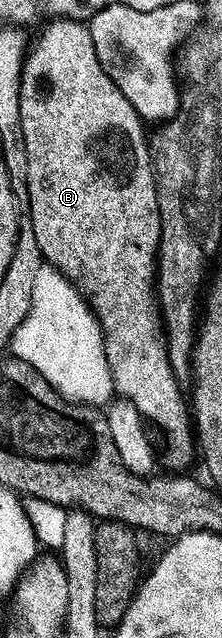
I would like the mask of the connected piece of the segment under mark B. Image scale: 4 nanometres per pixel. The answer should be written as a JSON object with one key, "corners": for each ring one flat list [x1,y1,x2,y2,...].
{"corners":[[55,17,48,21,46,27,38,34,34,47,29,47,22,63,22,83,19,90,20,116,18,132,20,135,20,150,24,155,24,198,30,201,30,225,28,230,38,245,38,253,49,265,58,270,69,282,74,284,79,294,86,299,98,327,102,329,102,347,108,360,110,375,114,381,114,393,119,399,126,399,137,408,147,423,152,424,162,433,160,442,160,462,167,466,167,471,182,472,190,461,196,458,195,431,192,429,192,415,188,409,187,399,182,399,180,379,174,375,170,366,170,357,166,351,166,335,162,325,162,315,158,312,156,297,156,263,158,261,158,241,160,240,160,212,158,197,154,183,154,167,152,165,152,150,148,138,142,135,143,119,132,108,132,104,122,95,120,88,106,75,100,60,96,60,96,52,92,44,89,25,81,21]]}

